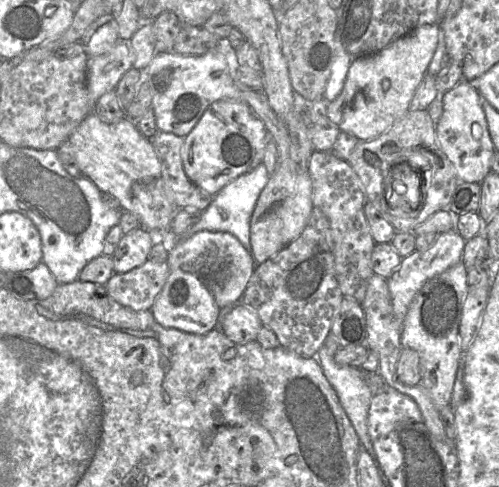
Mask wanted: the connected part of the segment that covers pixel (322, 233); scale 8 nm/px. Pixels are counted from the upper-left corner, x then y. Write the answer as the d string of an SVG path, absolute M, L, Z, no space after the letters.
M313 207L302 233L274 256L256 265L240 303L258 315L262 326L274 332L281 347L303 358L316 358L343 297L335 275L329 220L319 208Z

